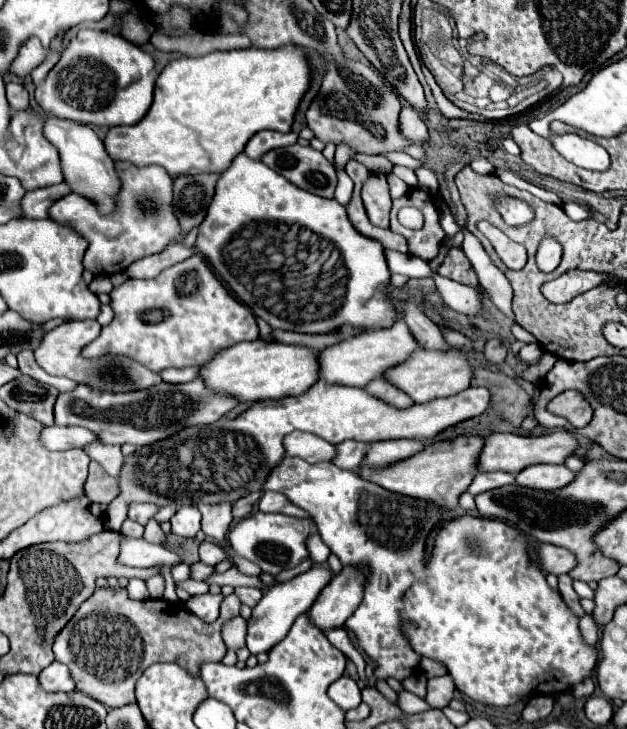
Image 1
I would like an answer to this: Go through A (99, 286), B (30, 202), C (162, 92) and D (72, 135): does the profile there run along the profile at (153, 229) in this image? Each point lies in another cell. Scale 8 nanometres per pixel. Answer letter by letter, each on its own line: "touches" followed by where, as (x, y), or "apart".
A: touches (102, 274)
B: touches (55, 202)
C: touches (147, 166)
D: touches (113, 198)

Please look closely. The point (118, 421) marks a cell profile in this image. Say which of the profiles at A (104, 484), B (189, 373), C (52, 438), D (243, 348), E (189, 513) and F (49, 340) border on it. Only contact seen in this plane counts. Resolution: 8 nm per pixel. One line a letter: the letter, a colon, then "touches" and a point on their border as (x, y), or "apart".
A: apart
B: touches (181, 382)
C: touches (81, 426)
D: touches (218, 391)
E: apart
F: touches (117, 392)

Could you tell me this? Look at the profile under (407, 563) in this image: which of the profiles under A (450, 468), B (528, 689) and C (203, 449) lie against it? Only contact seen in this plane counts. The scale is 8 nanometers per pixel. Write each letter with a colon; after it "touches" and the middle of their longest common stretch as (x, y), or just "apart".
A: touches (399, 494)
B: touches (399, 611)
C: touches (270, 471)

